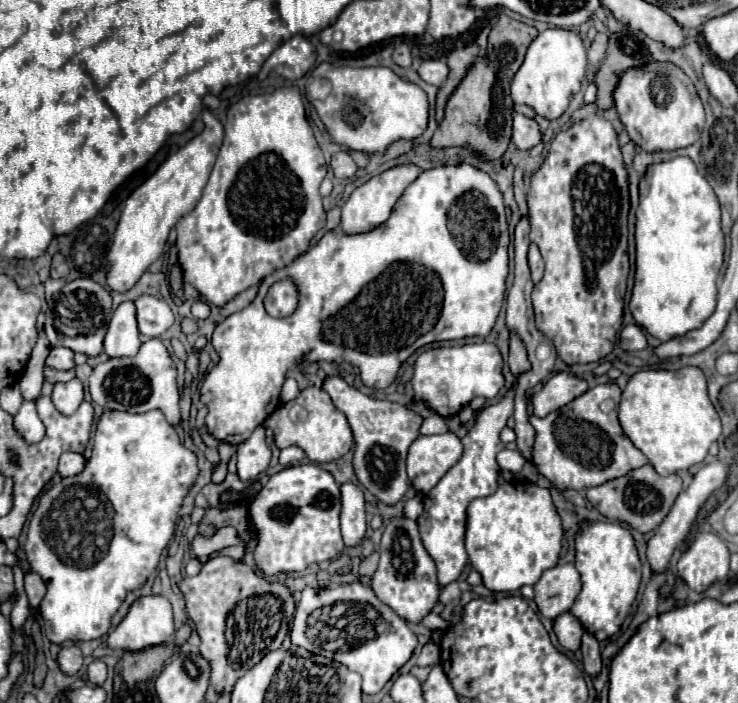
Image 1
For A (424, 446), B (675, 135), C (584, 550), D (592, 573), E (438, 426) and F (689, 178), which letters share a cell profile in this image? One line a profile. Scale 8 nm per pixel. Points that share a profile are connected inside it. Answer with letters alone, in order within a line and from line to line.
A
B
C D
E
F

